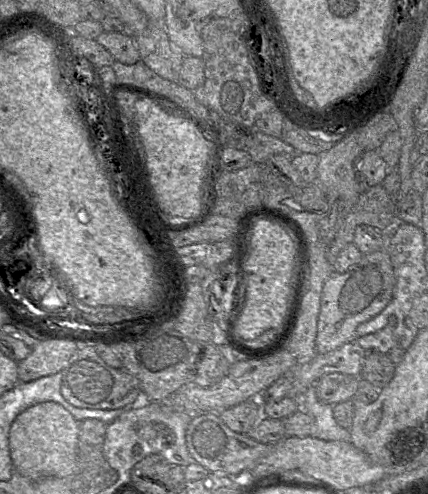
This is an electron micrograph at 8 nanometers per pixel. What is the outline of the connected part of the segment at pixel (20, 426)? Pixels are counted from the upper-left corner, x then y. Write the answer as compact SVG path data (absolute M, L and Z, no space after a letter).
M55 402L34 405L16 416L9 431L13 471L27 478L67 477L75 472L79 422Z

